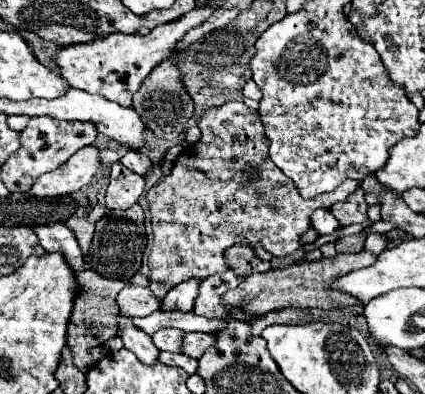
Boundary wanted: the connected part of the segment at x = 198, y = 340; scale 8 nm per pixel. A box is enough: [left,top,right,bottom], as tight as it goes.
[182,333,216,359]

